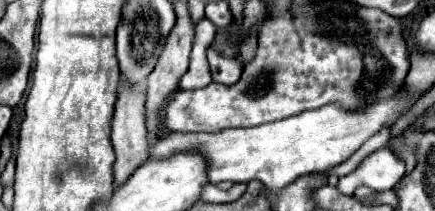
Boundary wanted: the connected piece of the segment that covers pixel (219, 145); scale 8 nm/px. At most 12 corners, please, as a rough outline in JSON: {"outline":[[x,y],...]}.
{"outline":[[416,100],[338,104],[254,128],[168,132],[150,158],[200,152],[208,182],[270,194],[348,160]]}

